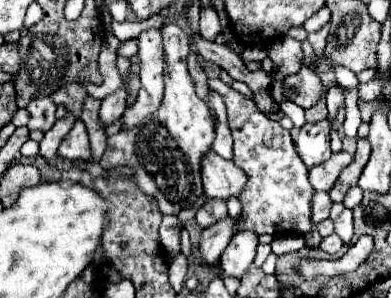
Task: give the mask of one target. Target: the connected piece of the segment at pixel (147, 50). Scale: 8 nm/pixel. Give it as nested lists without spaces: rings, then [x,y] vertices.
[[[147,30],[141,32],[139,38],[139,48],[135,54],[137,66],[139,66],[139,80],[141,88],[137,94],[137,100],[133,106],[127,106],[123,116],[121,116],[121,128],[129,130],[139,120],[155,114],[161,108],[163,102],[163,42],[159,30]]]

